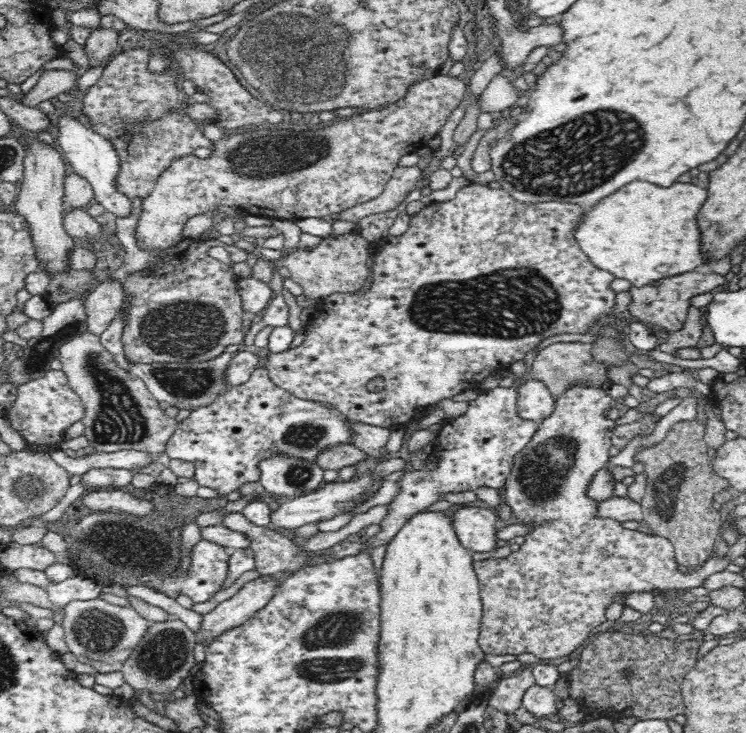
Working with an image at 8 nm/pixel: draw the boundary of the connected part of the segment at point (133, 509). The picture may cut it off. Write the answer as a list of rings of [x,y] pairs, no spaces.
[[[114,488],[110,491],[96,490],[89,492],[83,496],[82,503],[88,507],[89,511],[105,511],[107,513],[124,511],[140,518],[147,516],[154,510],[152,502],[138,499],[128,492],[115,490]]]

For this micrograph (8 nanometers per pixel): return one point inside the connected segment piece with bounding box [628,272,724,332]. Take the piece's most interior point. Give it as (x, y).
(662, 303)

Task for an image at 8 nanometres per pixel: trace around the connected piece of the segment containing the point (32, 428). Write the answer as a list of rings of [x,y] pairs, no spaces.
[[[50,369],[41,377],[19,384],[15,402],[4,410],[3,415],[24,437],[28,450],[48,453],[64,441],[67,428],[84,418],[84,411],[83,402],[72,390],[65,372]]]

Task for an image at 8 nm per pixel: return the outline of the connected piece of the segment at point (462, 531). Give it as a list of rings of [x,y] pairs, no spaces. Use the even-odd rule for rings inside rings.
[[[467,505],[454,514],[453,526],[459,542],[468,551],[493,554],[497,550],[497,513],[480,506]]]

